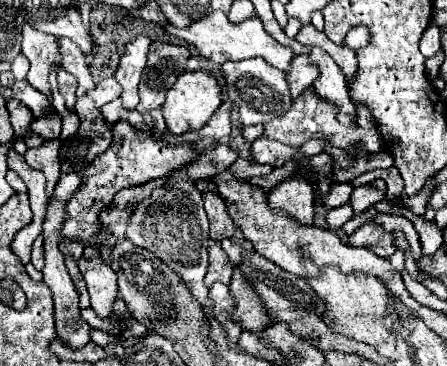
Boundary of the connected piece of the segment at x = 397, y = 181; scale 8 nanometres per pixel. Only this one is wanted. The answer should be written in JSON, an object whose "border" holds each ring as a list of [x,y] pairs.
{"border":[[[395,165],[388,169],[380,169],[380,179],[384,179],[388,185],[388,199],[398,199],[402,195],[403,179]]]}

